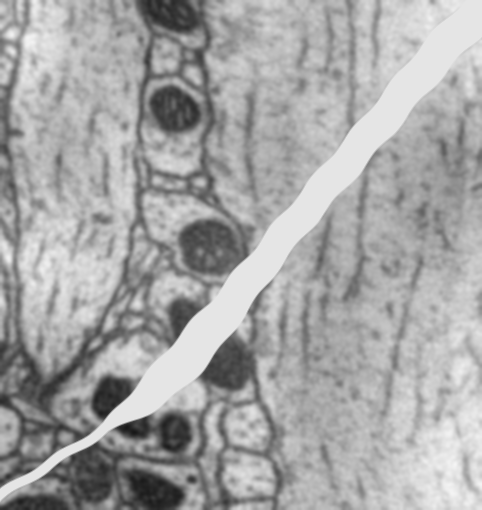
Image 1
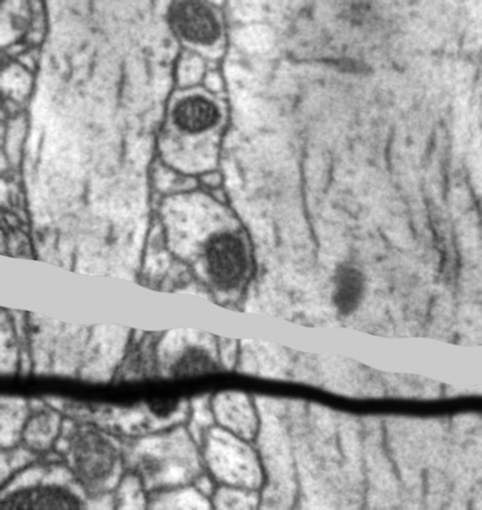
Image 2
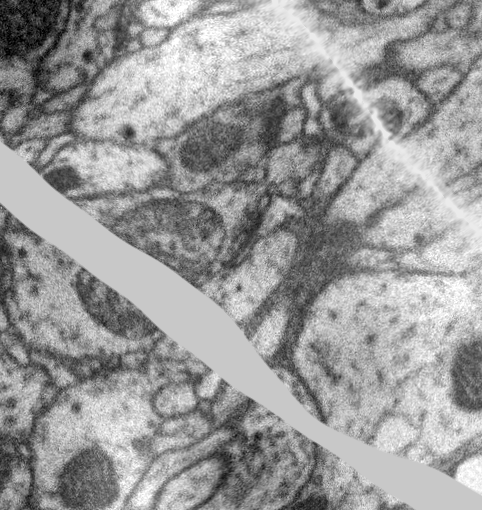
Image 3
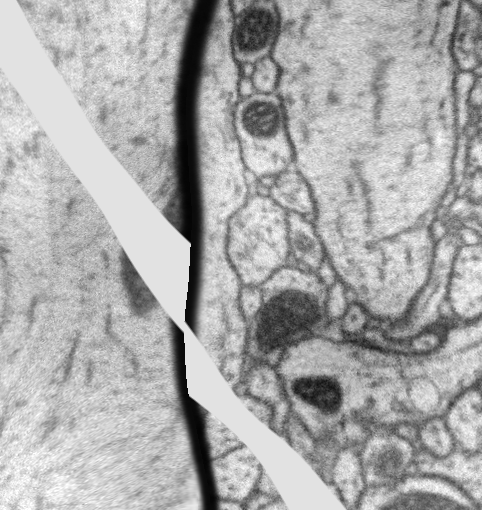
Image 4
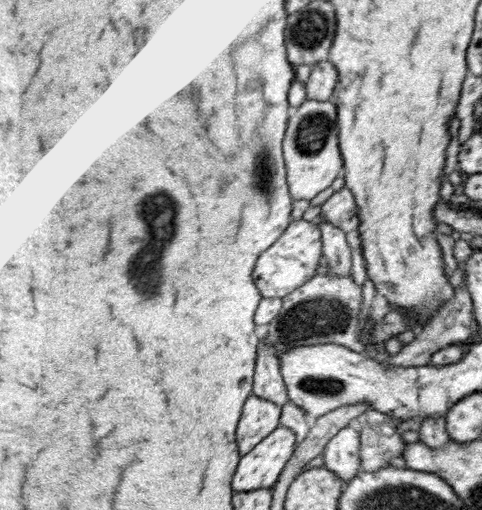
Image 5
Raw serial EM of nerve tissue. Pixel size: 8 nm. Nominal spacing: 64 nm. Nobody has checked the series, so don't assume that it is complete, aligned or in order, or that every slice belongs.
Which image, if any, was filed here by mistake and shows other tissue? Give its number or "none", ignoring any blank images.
3

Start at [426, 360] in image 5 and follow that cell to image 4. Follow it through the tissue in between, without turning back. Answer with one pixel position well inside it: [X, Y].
[426, 310]

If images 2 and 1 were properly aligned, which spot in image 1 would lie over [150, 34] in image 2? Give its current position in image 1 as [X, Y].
[126, 19]

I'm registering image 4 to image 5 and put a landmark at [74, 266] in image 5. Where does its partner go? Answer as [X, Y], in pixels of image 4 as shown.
[74, 252]

